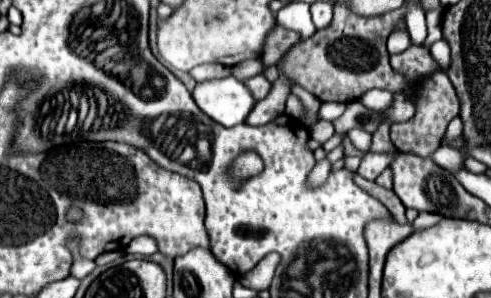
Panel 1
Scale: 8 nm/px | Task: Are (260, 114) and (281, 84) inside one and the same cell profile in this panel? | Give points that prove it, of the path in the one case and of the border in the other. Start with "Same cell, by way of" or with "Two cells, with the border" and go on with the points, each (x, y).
Same cell, by way of (259, 112)

